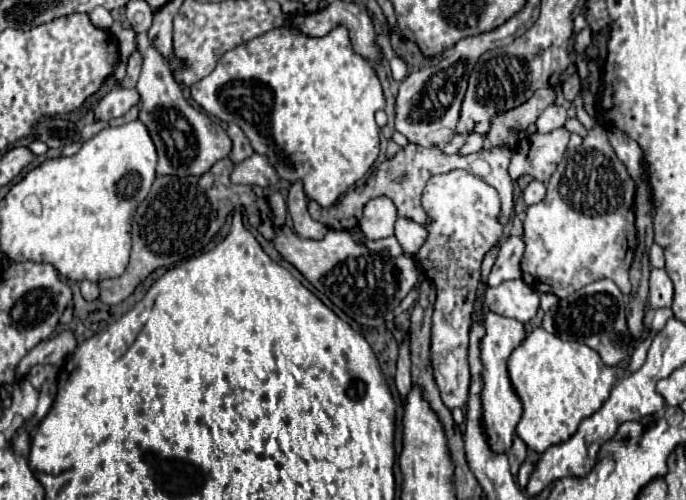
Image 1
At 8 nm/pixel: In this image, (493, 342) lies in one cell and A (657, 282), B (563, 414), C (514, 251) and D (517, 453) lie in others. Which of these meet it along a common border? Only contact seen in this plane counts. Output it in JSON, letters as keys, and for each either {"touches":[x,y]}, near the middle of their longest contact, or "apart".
{"A":"apart","B":{"touches":[511,381]},"C":"apart","D":{"touches":[512,443]}}

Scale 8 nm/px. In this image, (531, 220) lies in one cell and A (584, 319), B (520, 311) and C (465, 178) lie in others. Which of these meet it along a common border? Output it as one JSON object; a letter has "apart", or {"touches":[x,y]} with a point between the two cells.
{"A":{"touches":[593,282]},"B":{"touches":[530,286]},"C":"apart"}

